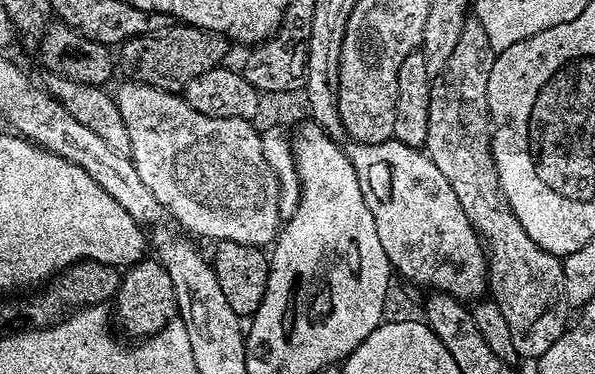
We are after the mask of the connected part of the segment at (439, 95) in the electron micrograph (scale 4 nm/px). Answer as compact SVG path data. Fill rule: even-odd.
M475 18L467 19L445 68L431 81L424 148L434 166L446 174L446 182L454 186L454 194L458 194L466 218L470 218L486 241L490 296L510 325L516 356L539 358L568 331L570 305L561 257L542 250L542 246L522 230L522 222L518 222L514 210L510 210L498 182L492 153L492 119L488 113L490 70L494 70L496 54L490 46L490 38L486 38L486 30L482 30Z

